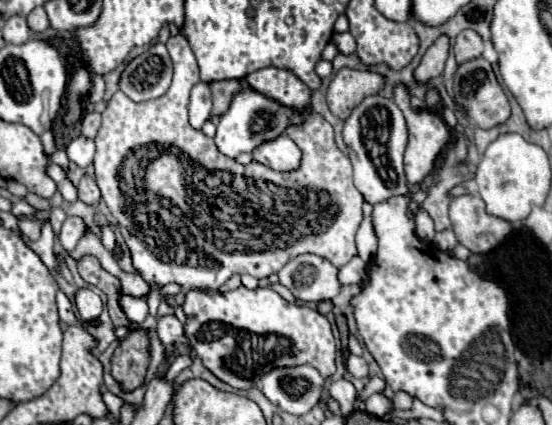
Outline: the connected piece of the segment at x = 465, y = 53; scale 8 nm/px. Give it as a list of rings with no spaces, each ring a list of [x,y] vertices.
[[[463,30],[457,40],[455,40],[455,46],[453,46],[453,52],[455,52],[455,60],[457,64],[463,64],[463,62],[469,62],[473,58],[479,58],[483,54],[483,40],[477,32],[473,30]]]

